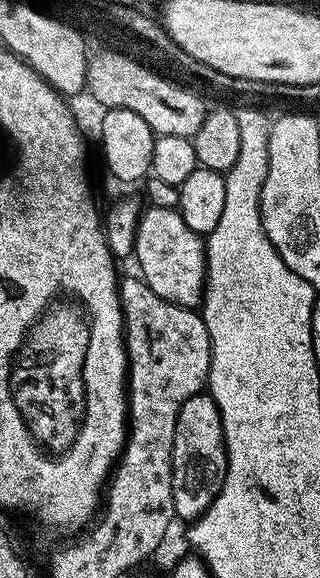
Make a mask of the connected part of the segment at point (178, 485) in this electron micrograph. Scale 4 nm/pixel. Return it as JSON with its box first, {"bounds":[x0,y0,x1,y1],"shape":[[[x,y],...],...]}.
{"bounds":[171,391,227,523],"shape":[[[204,391],[193,395],[193,399],[185,399],[181,407],[181,415],[177,415],[177,435],[173,435],[173,455],[171,456],[173,471],[173,505],[175,516],[181,522],[194,523],[198,517],[205,515],[217,499],[227,474],[227,445],[223,442],[223,420],[219,414],[217,403],[210,392]]]}

